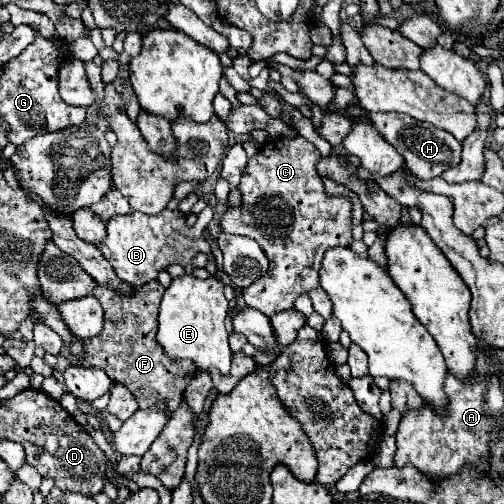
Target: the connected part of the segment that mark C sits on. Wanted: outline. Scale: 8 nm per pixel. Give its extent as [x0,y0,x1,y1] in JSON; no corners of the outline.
[222,136,352,316]

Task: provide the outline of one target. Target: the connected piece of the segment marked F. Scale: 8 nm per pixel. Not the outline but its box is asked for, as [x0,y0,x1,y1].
[84,280,196,412]

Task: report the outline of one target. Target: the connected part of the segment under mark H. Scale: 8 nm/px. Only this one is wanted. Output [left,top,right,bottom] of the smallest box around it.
[368,112,462,180]

